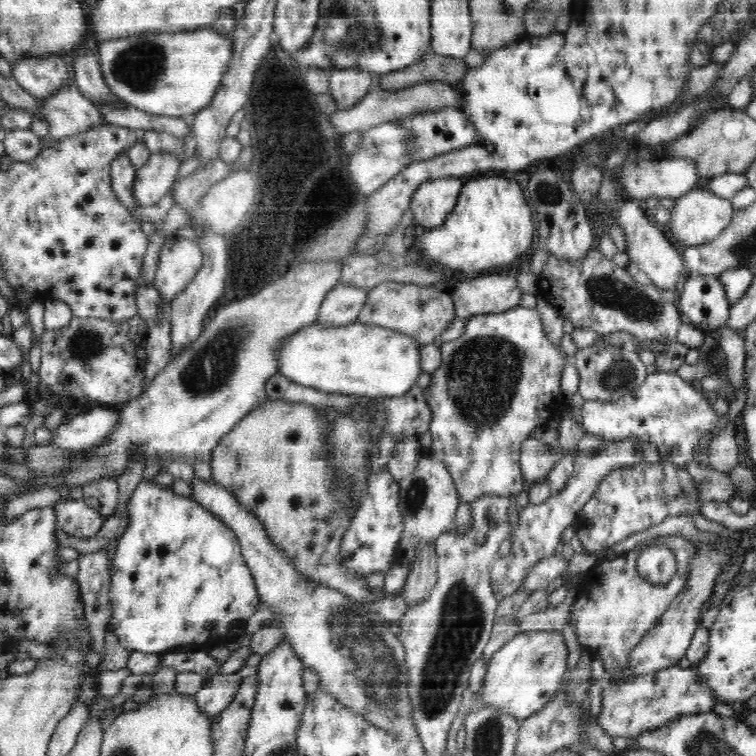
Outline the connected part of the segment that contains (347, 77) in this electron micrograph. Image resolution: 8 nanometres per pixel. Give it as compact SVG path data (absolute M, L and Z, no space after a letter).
M360 69L331 70L329 93L334 97L335 108L345 109L358 102L374 85L374 76Z

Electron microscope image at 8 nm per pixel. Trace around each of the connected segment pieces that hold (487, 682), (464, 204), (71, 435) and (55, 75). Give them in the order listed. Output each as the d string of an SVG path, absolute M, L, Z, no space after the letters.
M541 630L518 633L505 642L487 662L484 681L477 695L478 702L522 722L556 697L569 670L568 658L569 648L562 632Z
M485 175L483 178L476 178L465 184L446 222L433 229L420 230L413 244L417 243L420 246L420 252L432 262L436 260L440 266L458 268L462 272L478 272L478 270L502 266L502 264L508 264L510 260L516 260L532 246L532 242L534 242L534 218L520 184L506 178Z
M89 408L84 414L72 416L54 430L51 446L60 450L80 451L98 446L112 436L118 425L115 408Z
M22 57L12 65L12 76L20 87L38 100L53 96L62 85L68 84L70 66L66 65L64 58L38 60L38 57Z

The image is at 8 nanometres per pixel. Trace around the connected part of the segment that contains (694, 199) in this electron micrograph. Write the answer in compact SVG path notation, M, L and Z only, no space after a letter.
M698 186L679 196L671 211L670 222L667 226L670 234L667 236L672 236L670 241L684 248L705 245L713 241L732 222L736 212L731 199L722 198L704 186Z

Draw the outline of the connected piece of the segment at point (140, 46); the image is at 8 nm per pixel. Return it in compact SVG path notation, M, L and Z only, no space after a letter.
M214 28L180 33L140 33L130 38L118 38L102 42L99 46L99 63L106 84L126 105L140 108L144 112L170 116L196 114L209 105L214 94L224 84L230 61L233 61L234 38L220 36Z

